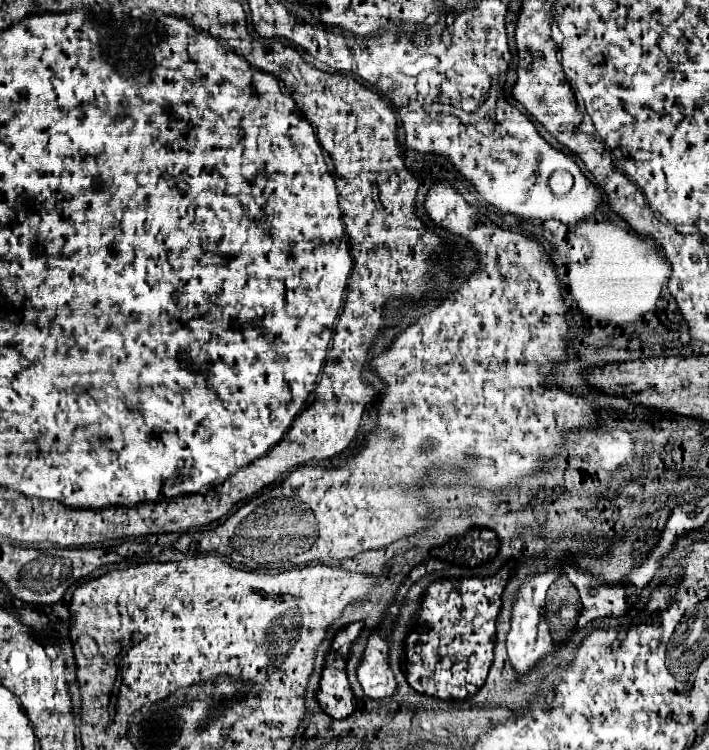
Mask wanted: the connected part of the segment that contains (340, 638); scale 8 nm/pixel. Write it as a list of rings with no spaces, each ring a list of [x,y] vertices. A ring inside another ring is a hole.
[[[351,623],[343,631],[339,631],[333,639],[333,647],[327,655],[327,663],[321,677],[321,687],[317,691],[317,701],[321,709],[333,719],[347,719],[357,709],[355,695],[347,681],[347,655],[353,641],[361,635],[365,623]]]

